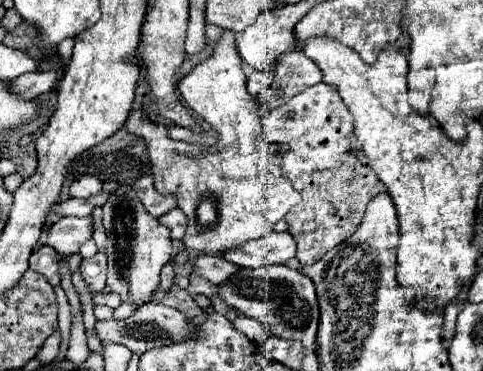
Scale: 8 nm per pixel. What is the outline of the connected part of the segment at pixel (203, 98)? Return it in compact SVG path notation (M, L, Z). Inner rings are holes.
M223 30L213 52L201 64L197 64L185 78L179 80L177 90L181 92L189 108L217 132L215 144L203 146L203 144L189 144L189 142L173 140L169 136L167 126L151 122L145 116L143 108L131 110L125 122L125 128L133 132L135 136L141 136L145 144L149 144L149 164L151 164L157 192L175 194L177 206L187 214L189 226L183 236L185 246L199 250L199 252L221 254L223 250L241 246L247 240L267 236L269 232L273 232L273 226L277 224L277 220L281 220L291 206L301 202L301 194L291 186L291 182L281 174L281 168L279 168L279 160L281 160L283 150L287 150L287 144L269 144L261 138L261 116L257 116L255 96L247 92L247 76L243 72L243 60L239 58L235 50L233 30ZM203 196L211 196L217 202L217 222L213 226L199 226L197 222L197 206L203 200Z

